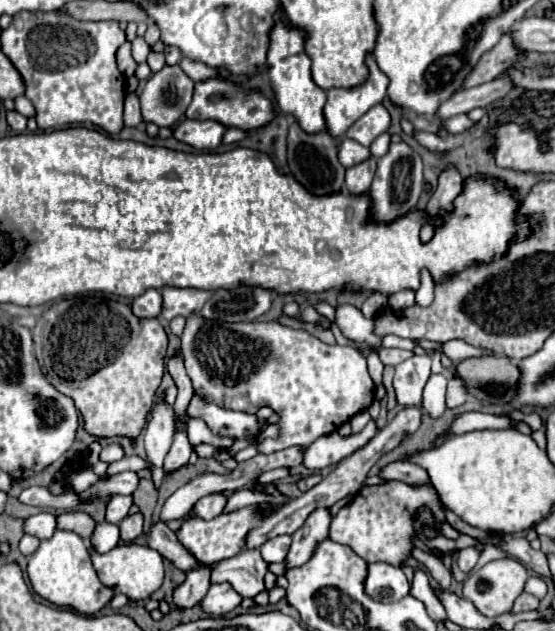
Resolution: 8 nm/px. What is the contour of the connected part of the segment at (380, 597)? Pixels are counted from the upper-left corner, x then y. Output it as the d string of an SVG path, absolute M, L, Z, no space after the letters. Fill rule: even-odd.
M371 563L369 565L365 591L375 601L383 601L383 603L399 601L405 595L409 595L409 589L411 589L411 583L399 567L393 567L389 563Z

